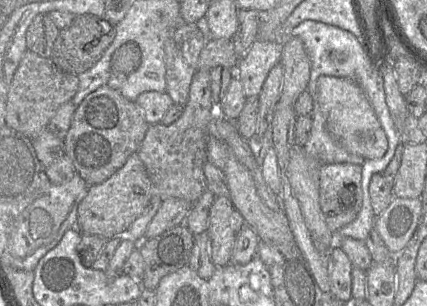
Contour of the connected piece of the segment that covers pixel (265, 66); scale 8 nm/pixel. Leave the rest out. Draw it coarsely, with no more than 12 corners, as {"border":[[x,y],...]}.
{"border":[[256,39],[234,71],[247,99],[258,98],[280,62],[282,42]]}

